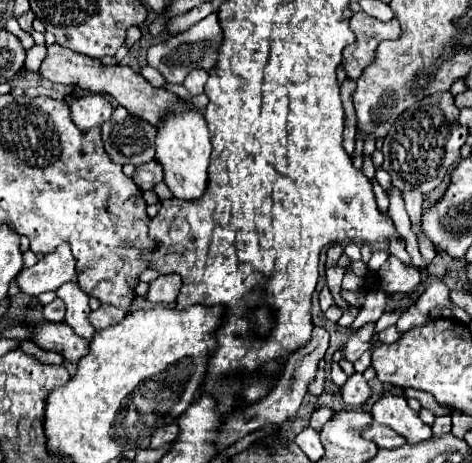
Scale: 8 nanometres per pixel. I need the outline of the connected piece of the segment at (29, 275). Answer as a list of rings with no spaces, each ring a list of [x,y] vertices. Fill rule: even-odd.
[[[68,244],[60,245],[33,267],[23,269],[17,277],[17,285],[21,287],[21,291],[33,297],[45,291],[57,291],[63,283],[71,281],[77,281],[77,272],[76,262]]]

